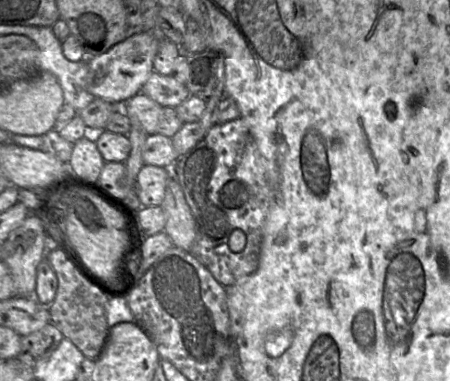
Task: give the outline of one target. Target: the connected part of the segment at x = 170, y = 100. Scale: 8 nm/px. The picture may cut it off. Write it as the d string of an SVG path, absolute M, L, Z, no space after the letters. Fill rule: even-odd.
M153 71L140 93L145 94L162 107L175 108L190 96L186 85L169 75Z

